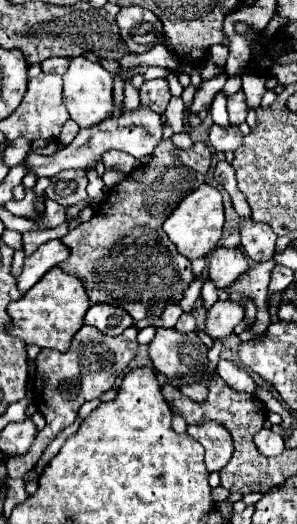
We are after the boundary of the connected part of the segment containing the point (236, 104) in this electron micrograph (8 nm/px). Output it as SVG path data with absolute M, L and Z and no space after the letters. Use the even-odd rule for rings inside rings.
M237 92L227 98L227 110L229 110L229 122L231 124L241 124L247 118L247 102L245 94Z

